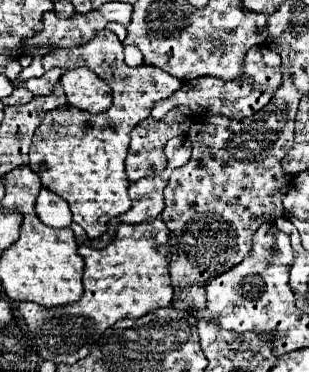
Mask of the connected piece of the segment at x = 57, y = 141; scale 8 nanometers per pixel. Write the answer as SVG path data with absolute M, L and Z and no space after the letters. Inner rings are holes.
M108 29L98 31L98 35L84 45L48 53L42 63L46 71L52 67L88 67L112 87L112 107L100 115L90 115L70 105L48 111L34 133L30 147L30 169L40 177L42 187L68 201L74 221L90 239L98 239L106 233L106 225L112 217L118 217L132 207L128 197L130 183L124 171L130 131L150 117L150 107L154 107L154 103L176 93L182 87L182 81L166 75L166 71L158 71L158 67L128 67L124 63L120 39Z

